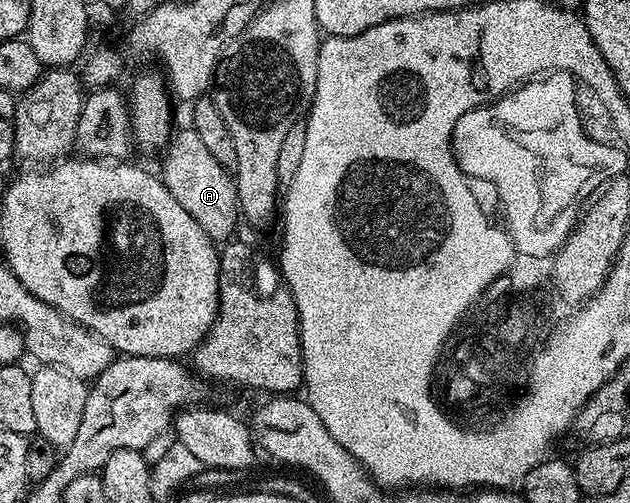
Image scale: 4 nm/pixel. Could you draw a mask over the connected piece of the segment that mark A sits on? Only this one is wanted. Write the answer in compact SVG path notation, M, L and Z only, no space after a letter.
M186 126L179 132L177 129L170 137L170 143L166 145L164 155L166 157L162 160L160 179L172 194L172 198L176 198L176 202L180 202L180 206L184 206L184 210L188 210L188 214L192 214L192 218L196 218L196 222L200 222L200 230L204 230L204 234L208 234L211 240L222 242L233 237L230 235L233 234L238 220L240 221L238 191L234 185L234 178L227 169L220 166L220 162L216 162L216 158L212 158L212 154L208 154L204 142L200 142L200 134L196 134L193 126Z

